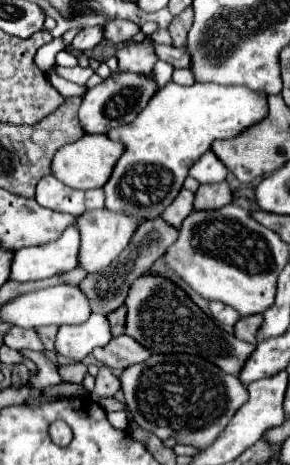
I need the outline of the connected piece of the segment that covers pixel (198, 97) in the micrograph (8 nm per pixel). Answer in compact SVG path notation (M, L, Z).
M169 82L153 96L153 100L141 110L141 114L131 124L107 132L111 140L119 140L125 144L125 152L119 158L109 182L103 186L107 196L105 206L109 210L127 212L147 220L159 218L159 214L175 200L175 196L183 188L183 180L187 178L189 168L203 156L203 152L211 148L213 140L231 140L239 136L243 130L261 122L265 116L267 116L265 92L255 92L245 86L223 86L213 82L205 84L195 82L193 86L179 86L175 82Z

